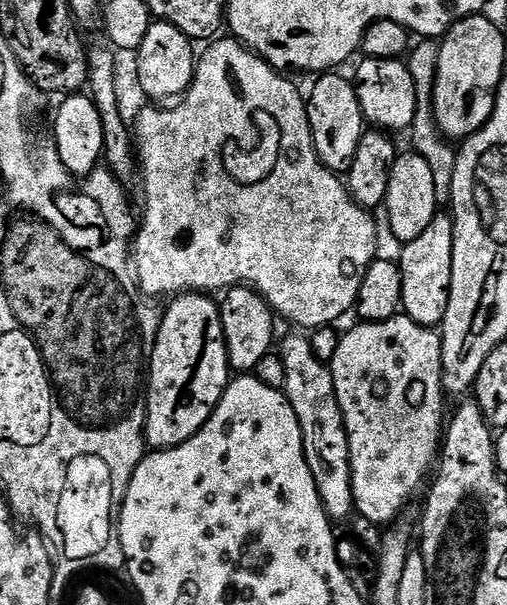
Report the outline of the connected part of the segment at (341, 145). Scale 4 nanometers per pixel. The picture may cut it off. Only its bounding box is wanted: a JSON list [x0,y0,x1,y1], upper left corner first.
[308,72,364,175]

